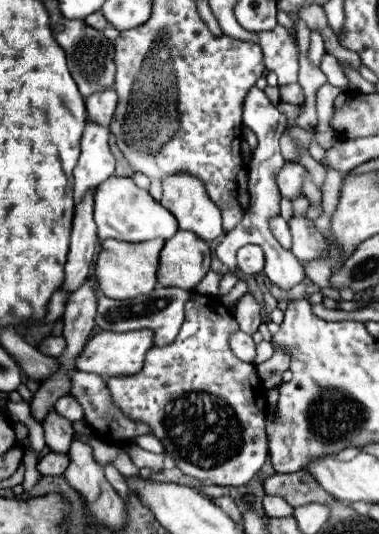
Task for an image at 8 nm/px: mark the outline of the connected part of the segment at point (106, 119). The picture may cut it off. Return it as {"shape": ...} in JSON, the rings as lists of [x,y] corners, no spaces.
{"shape":[[[115,90],[95,92],[85,100],[85,106],[87,106],[87,116],[91,120],[95,120],[97,124],[109,126],[115,106],[117,106],[117,94],[115,94]]]}

